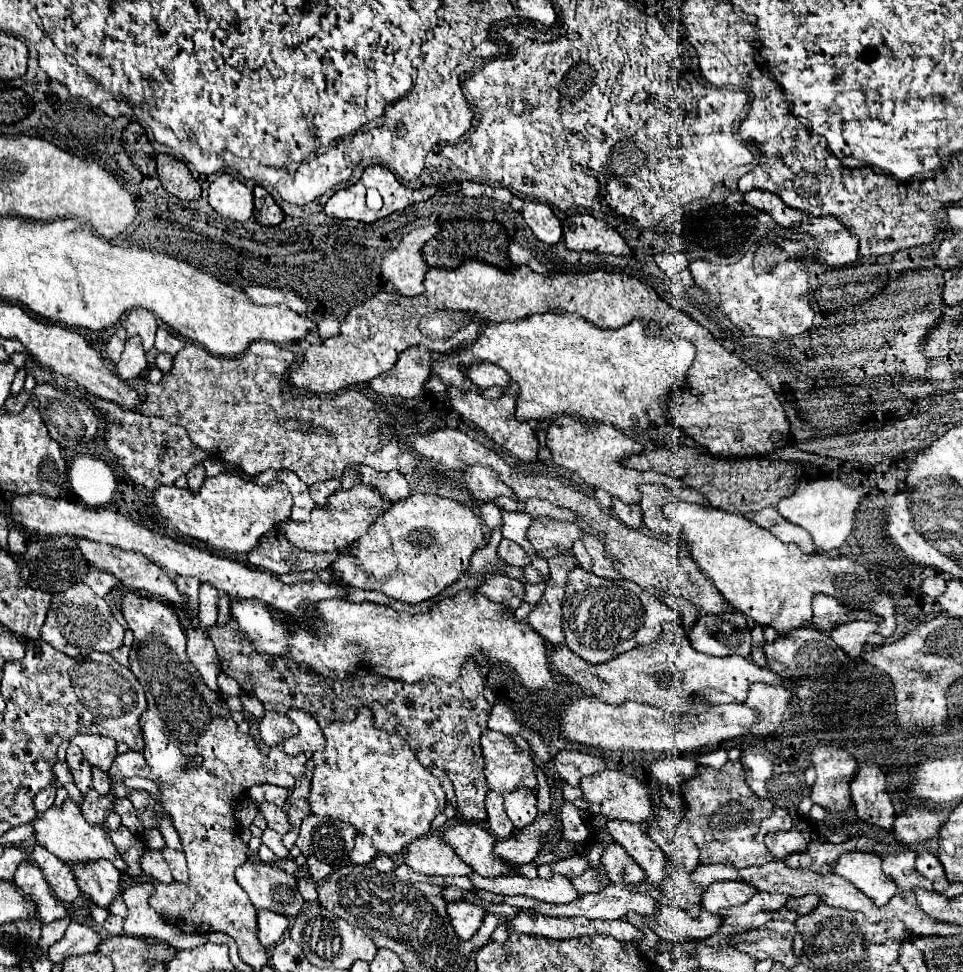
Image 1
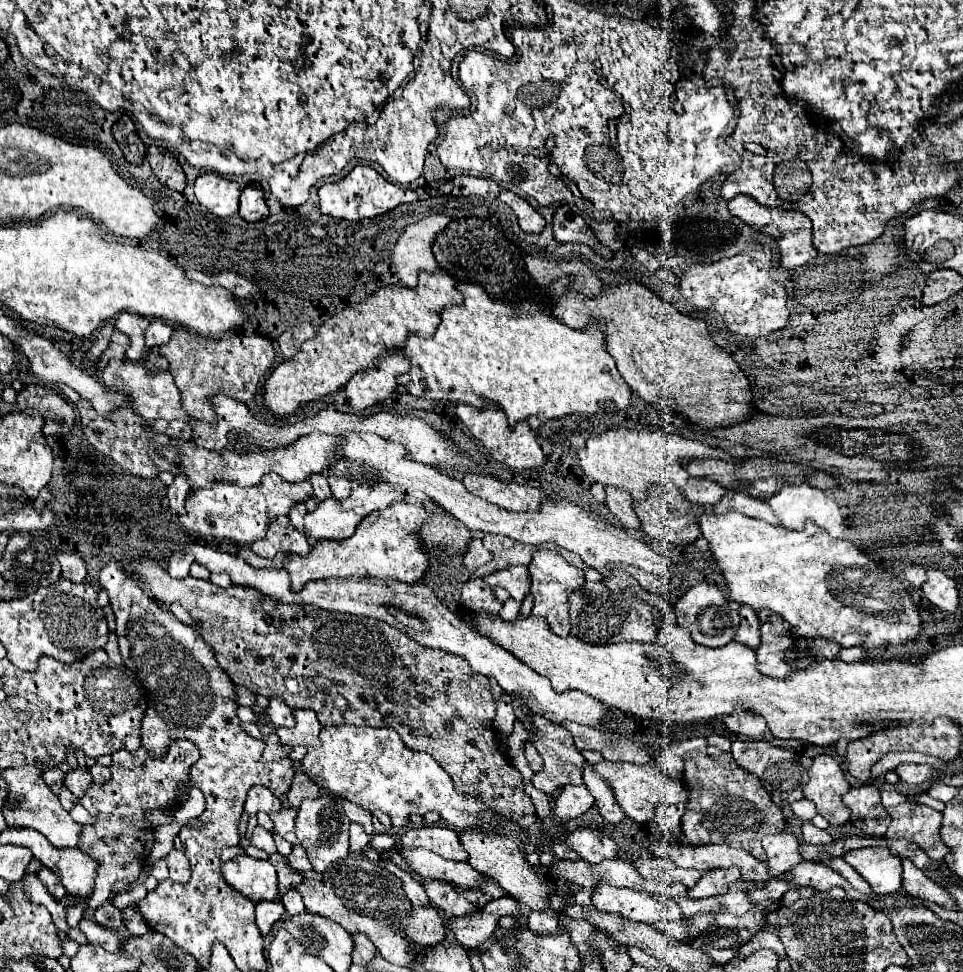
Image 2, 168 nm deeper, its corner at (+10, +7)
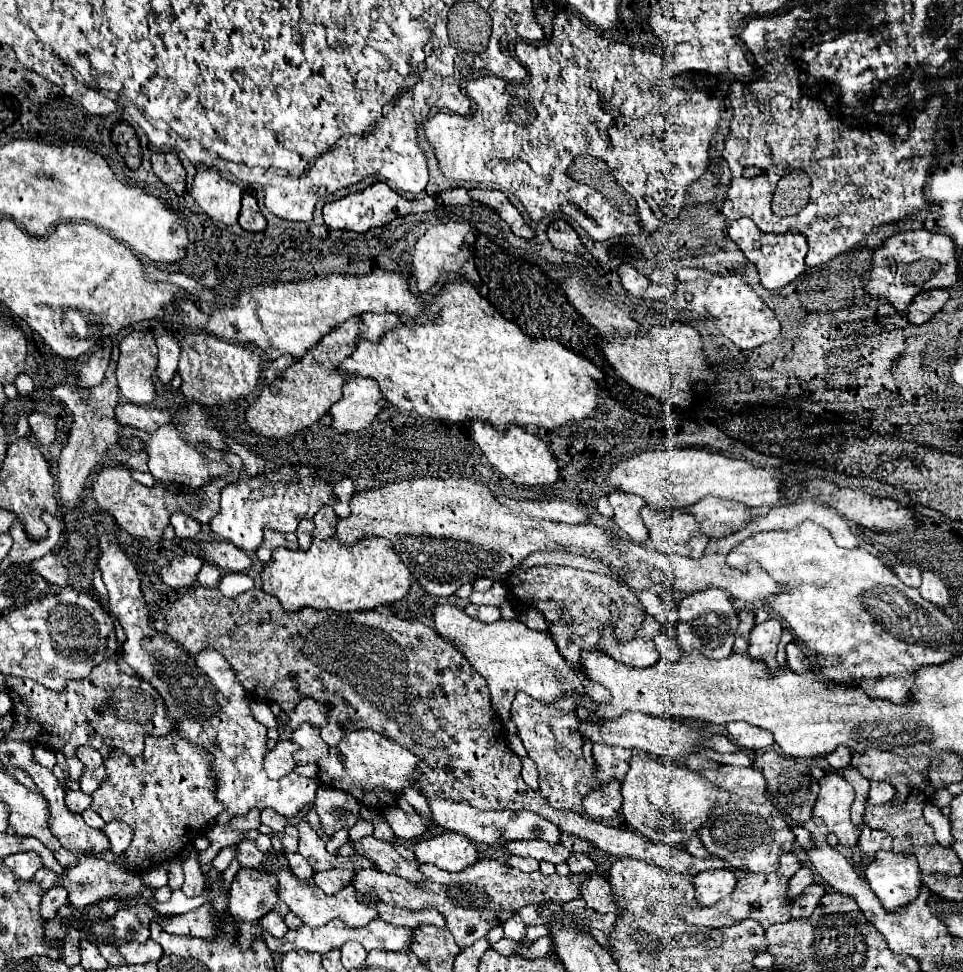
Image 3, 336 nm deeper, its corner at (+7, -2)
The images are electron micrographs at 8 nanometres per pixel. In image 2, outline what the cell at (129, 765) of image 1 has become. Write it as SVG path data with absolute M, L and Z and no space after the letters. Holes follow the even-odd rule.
M189 740L171 742L163 758L155 758L143 746L135 752L119 750L111 756L111 780L104 784L92 783L80 803L95 816L95 826L85 826L79 840L79 850L91 856L97 866L93 892L87 900L89 908L99 908L109 896L117 880L137 880L147 864L151 846L155 842L155 826L147 820L147 810L177 808L177 788L189 788L189 768L199 760L199 750Z

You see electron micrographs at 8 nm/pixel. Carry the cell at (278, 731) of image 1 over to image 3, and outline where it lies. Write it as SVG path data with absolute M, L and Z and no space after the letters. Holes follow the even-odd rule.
M300 699L300 703L288 711L290 729L298 729L302 723L310 723L314 727L324 727L326 723L326 705L314 699Z

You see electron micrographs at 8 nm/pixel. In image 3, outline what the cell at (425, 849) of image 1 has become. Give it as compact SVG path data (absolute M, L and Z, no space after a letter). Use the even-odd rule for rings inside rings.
M452 831L416 843L414 855L420 863L432 863L444 871L462 871L478 859L472 841Z

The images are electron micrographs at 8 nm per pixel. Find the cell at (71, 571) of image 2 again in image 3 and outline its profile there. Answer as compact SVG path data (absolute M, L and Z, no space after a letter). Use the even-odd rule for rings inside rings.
M48 553L42 559L32 561L32 565L44 579L48 579L48 583L54 583L60 587L70 585L70 571L66 565L62 565L60 557L56 557L54 553Z

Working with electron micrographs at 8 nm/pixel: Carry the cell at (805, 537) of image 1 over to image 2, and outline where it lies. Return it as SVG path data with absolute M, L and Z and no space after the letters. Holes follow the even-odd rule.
M729 490L729 494L725 494L725 498L721 498L715 506L713 512L717 514L727 514L727 512L739 512L743 516L749 518L757 518L757 520L765 520L773 526L779 526L777 518L773 518L773 512L769 510L769 504L765 504L763 500L757 500L753 496L749 496L747 492L733 492Z

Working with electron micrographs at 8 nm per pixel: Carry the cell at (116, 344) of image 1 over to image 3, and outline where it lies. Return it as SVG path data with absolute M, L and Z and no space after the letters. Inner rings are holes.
M102 347L96 353L90 355L88 361L82 363L80 371L78 371L78 383L80 387L96 387L102 383L104 373L108 369L108 361L110 361L110 349Z

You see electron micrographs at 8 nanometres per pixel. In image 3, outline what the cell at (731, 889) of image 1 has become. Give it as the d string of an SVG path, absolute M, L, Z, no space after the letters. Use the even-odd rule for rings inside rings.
M726 869L704 871L694 877L696 901L700 907L710 907L720 899L728 897L736 887L736 877Z

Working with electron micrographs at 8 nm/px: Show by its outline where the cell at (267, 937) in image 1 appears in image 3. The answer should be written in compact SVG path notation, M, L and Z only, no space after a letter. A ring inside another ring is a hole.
M270 911L268 915L264 915L260 921L258 921L258 925L260 927L264 927L270 935L274 935L274 937L282 937L286 931L288 931L288 927L286 927L286 923L284 923L284 917L280 917L276 911Z

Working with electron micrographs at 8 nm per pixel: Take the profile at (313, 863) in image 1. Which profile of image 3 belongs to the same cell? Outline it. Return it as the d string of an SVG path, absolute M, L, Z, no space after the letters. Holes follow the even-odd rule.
M286 853L286 857L288 857L288 861L290 861L290 867L292 867L294 875L298 875L298 877L302 877L302 879L312 877L314 869L308 865L308 861L306 861L300 853Z

